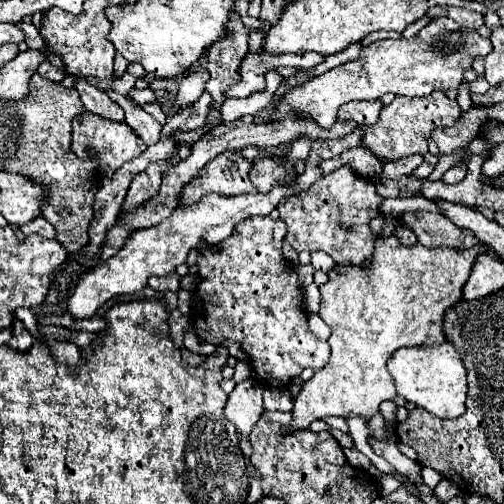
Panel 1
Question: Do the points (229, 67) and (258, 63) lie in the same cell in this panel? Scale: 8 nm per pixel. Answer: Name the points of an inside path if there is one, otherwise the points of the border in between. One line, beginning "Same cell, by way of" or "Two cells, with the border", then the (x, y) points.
Two cells, with the border (226, 99), (226, 91), (232, 85), (237, 85), (241, 79), (241, 62), (249, 51)

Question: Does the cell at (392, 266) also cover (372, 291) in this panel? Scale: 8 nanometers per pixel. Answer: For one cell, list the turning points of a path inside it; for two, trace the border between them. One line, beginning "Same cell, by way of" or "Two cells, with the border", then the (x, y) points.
Same cell, by way of (386, 281)

